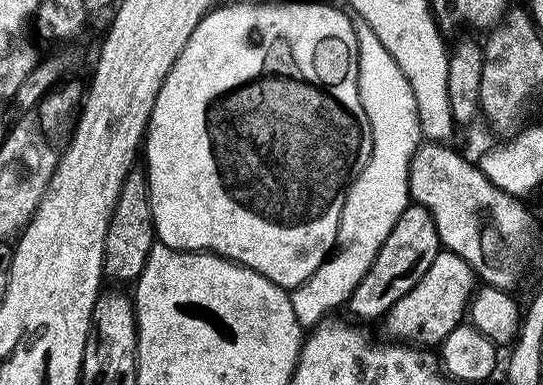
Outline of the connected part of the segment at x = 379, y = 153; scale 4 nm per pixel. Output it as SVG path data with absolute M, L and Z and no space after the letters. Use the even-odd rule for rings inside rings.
M358 21L356 28L359 96L363 104L363 112L367 112L367 120L371 124L373 147L367 164L358 172L357 179L349 186L337 229L337 244L334 246L332 254L289 295L291 309L295 311L295 320L299 320L299 324L303 328L316 327L317 323L324 320L326 315L337 308L335 306L344 307L348 303L349 297L355 292L359 280L363 280L363 276L367 276L383 240L387 240L387 232L391 232L391 228L395 228L395 220L399 220L399 216L403 216L403 212L411 205L409 169L417 147L423 142L415 92L411 90L411 84L407 80L407 76L403 74L403 68L399 68L395 56L391 56L391 52L387 52L387 48L379 40L379 36L375 36L375 32L366 22Z

